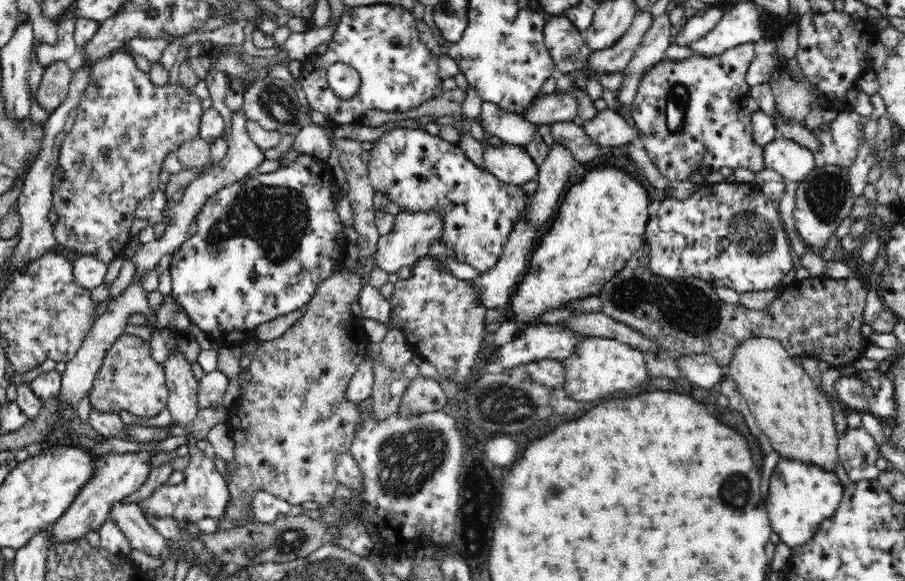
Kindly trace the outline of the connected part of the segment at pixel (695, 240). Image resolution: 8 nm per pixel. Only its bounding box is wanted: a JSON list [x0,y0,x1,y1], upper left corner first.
[645,183,797,293]

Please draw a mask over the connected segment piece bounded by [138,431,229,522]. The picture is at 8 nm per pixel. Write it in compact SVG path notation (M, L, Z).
M186 431L184 438L186 438L186 446L188 446L188 467L183 472L184 480L177 486L168 486L164 483L158 486L152 493L147 501L139 504L143 513L147 516L163 517L174 516L176 519L192 520L196 522L204 516L216 519L224 512L224 507L227 507L228 487L226 487L226 481L223 476L215 468L214 461L208 457L199 447L196 445L196 438L194 433Z

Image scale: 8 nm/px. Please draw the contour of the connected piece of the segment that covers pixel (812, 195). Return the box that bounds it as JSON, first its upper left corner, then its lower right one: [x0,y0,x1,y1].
[793,165,855,252]

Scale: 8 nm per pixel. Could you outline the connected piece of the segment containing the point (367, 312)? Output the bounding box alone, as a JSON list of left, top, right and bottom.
[355,283,392,326]

